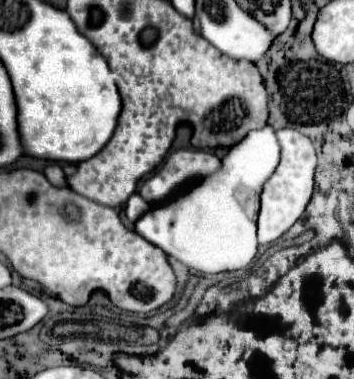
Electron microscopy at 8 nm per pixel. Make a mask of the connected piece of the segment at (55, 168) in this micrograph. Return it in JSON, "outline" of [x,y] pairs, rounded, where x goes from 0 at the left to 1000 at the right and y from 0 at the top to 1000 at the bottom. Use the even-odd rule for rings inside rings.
{"outline":[[[130,435],[124,441],[124,462],[130,462],[130,472],[147,488],[186,488],[186,462],[181,462],[181,451],[175,451],[175,441],[169,435]]]}

